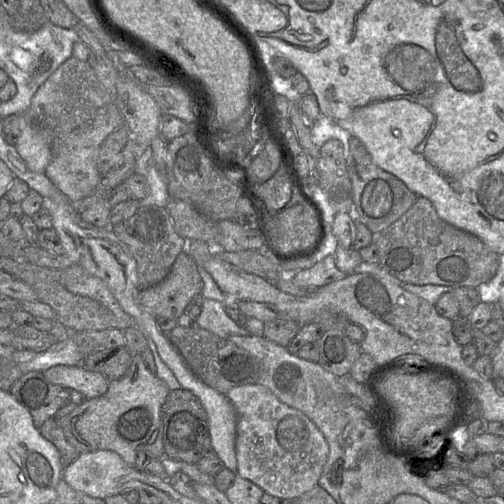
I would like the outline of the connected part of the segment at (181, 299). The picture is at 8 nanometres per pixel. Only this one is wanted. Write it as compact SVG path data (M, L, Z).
M181 252L160 283L140 290L139 303L155 317L177 320L185 307L200 296L202 288L196 262L189 254Z

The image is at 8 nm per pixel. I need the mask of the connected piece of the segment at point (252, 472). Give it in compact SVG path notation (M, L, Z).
M257 383L233 387L225 393L225 396L237 415L236 475L254 483L264 493L290 500L297 500L318 484L329 455L329 448L323 434L306 415L281 402L267 388Z

